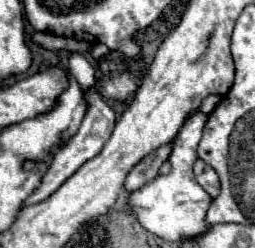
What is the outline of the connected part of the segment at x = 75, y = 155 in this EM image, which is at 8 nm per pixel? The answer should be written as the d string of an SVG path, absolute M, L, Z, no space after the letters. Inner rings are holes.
M93 97L93 101L89 101L89 113L85 115L83 123L81 123L81 129L77 131L75 137L69 139L67 145L63 145L59 149L59 153L55 155L53 159L53 165L49 165L49 171L43 175L41 179L41 185L37 187L37 191L25 201L25 205L33 205L33 203L39 203L43 199L47 199L53 191L57 191L83 163L87 163L89 159L93 159L105 145L105 141L111 137L115 129L115 113L111 111L111 107L101 99L101 97Z

